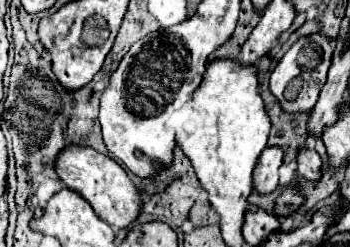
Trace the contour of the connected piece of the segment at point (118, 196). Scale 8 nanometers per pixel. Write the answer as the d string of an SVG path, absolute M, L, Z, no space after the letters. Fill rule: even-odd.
M69 146L67 150L61 150L61 154L57 156L55 170L61 182L69 190L75 190L79 196L83 196L91 204L95 214L99 214L101 220L111 224L113 230L127 228L131 222L139 218L143 206L141 192L137 190L137 186L131 182L131 178L115 158L105 156L93 148Z

